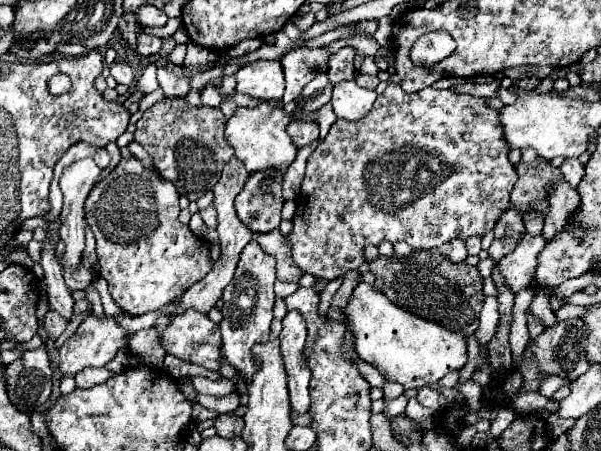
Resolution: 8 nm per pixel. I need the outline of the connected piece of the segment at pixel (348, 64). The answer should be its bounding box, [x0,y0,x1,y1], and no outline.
[328,47,356,85]

